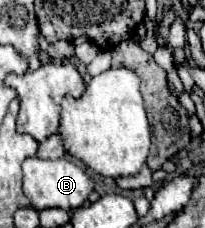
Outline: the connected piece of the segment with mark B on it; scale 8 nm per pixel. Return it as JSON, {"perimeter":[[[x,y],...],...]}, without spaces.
{"perimeter":[[[27,158],[23,162],[23,192],[31,202],[31,208],[45,210],[45,208],[61,208],[65,212],[81,208],[93,190],[93,180],[71,160],[41,160],[41,158]]]}

